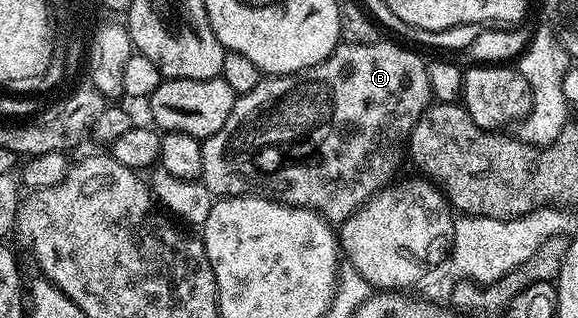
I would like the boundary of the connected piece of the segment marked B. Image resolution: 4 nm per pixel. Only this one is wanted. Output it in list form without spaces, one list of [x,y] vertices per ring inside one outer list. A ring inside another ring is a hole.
[[[382,39],[370,45],[338,44],[333,54],[310,69],[300,69],[297,73],[279,73],[262,76],[259,87],[240,94],[237,102],[231,107],[231,115],[227,115],[227,123],[215,135],[201,141],[203,151],[203,167],[200,182],[209,188],[214,198],[243,197],[246,195],[264,195],[270,199],[280,199],[286,205],[299,205],[303,209],[311,209],[321,214],[330,223],[346,221],[352,213],[357,212],[370,197],[380,189],[386,188],[398,176],[397,168],[401,165],[401,157],[406,156],[407,142],[415,123],[431,104],[429,80],[427,79],[427,61],[419,54],[412,53],[404,44],[392,45],[388,39]]]

